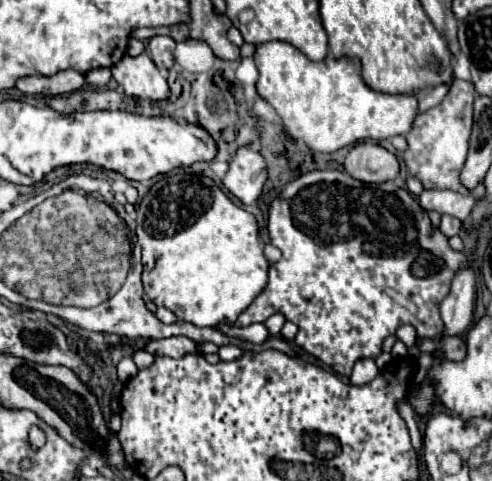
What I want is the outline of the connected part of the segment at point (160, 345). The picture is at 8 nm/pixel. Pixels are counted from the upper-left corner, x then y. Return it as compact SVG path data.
M169 337L169 339L157 339L157 341L151 341L147 347L145 347L149 353L153 353L155 357L159 355L169 355L169 357L175 357L175 359L181 359L189 353L201 353L199 351L199 343L189 339L189 337Z

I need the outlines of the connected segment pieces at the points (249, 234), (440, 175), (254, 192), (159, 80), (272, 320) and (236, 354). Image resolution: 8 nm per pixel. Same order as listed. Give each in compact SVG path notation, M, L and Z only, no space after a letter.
M171 173L161 177L143 197L137 209L137 241L143 249L143 287L157 307L171 309L181 321L197 327L213 327L221 321L235 323L239 313L267 285L267 259L259 241L253 213L237 207L213 179L195 173Z
M455 79L447 97L437 107L431 107L425 113L417 115L411 131L405 135L409 143L407 151L403 153L405 163L409 167L409 173L423 181L425 189L451 189L463 195L471 193L461 183L459 175L469 151L469 135L473 127L473 99L473 85L469 81Z
M241 147L231 159L231 167L223 177L223 185L245 205L251 205L263 191L267 181L267 163L263 155L251 147Z
M141 53L137 57L125 55L111 71L113 79L131 97L153 99L153 101L169 97L167 81L147 53Z
M281 313L272 315L264 324L269 331L270 335L279 335L284 323L286 322L285 317Z
M227 345L227 347L221 347L221 349L219 349L219 357L221 357L223 361L235 361L235 359L239 359L243 353L245 353L245 351L243 351L241 347L235 347L235 345Z

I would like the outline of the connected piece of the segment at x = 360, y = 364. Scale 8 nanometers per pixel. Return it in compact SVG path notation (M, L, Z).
M359 359L353 367L351 383L353 385L367 385L367 383L371 383L371 379L375 379L375 375L379 375L375 361L373 359Z

